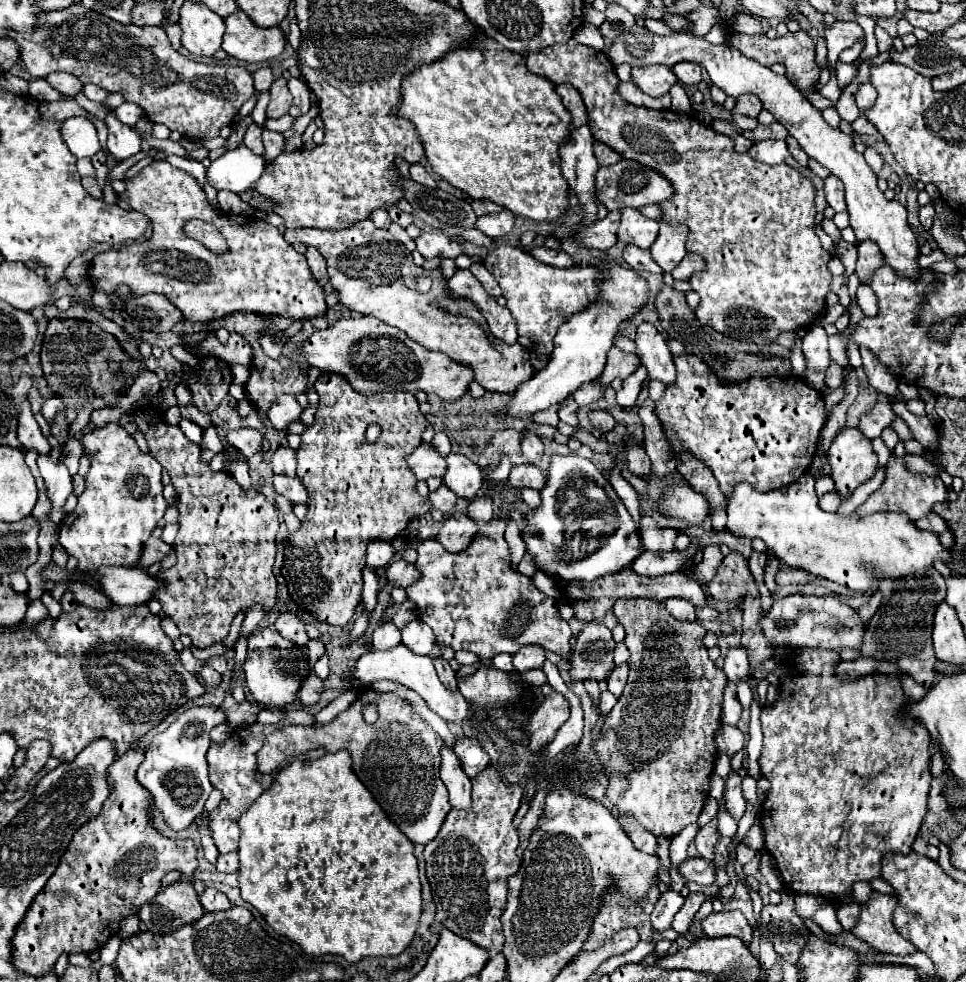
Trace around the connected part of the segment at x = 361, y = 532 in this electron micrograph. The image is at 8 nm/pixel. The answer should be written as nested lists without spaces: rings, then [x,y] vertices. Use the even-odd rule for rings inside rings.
[[[323,373],[319,375],[319,379],[315,381],[315,391],[319,393],[319,409],[315,413],[315,425],[305,429],[305,433],[301,435],[301,447],[297,449],[297,477],[299,481],[307,487],[309,491],[309,501],[307,501],[307,519],[305,519],[305,525],[301,525],[299,531],[295,533],[289,533],[285,537],[285,561],[283,561],[283,569],[281,569],[281,575],[289,575],[289,593],[291,597],[301,605],[301,607],[307,607],[309,611],[313,611],[317,615],[319,621],[325,621],[325,623],[331,623],[331,625],[347,625],[355,607],[359,605],[361,601],[361,587],[363,587],[363,579],[361,579],[361,569],[365,565],[365,549],[367,549],[367,541],[371,539],[385,539],[385,541],[391,541],[395,535],[399,535],[413,517],[423,517],[425,513],[431,511],[431,503],[427,497],[421,497],[417,491],[415,491],[415,475],[411,473],[411,469],[407,469],[407,457],[411,455],[411,451],[415,451],[415,447],[421,445],[421,435],[423,431],[431,425],[429,419],[419,411],[419,403],[417,399],[411,395],[411,393],[379,393],[379,395],[373,395],[373,397],[363,397],[359,395],[351,385],[349,381],[343,377],[343,375],[335,375],[335,373]],[[369,423],[379,423],[383,433],[381,437],[375,441],[375,443],[367,443],[365,439],[365,429]]]

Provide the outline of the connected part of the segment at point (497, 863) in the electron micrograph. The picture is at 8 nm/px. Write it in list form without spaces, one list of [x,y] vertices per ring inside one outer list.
[[[493,765],[473,777],[471,783],[471,809],[451,809],[439,837],[425,845],[423,855],[433,901],[437,905],[437,921],[455,935],[469,939],[495,955],[501,951],[505,941],[499,917],[507,903],[507,877],[521,865],[521,859],[515,855],[519,831],[513,825],[513,815],[519,809],[523,787],[503,783]]]

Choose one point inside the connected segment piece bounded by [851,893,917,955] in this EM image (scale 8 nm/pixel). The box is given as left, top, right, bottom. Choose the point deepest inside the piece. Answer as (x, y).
(875, 927)

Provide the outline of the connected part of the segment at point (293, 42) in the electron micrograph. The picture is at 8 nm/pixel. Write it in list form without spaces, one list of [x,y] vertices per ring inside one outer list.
[[[296,17],[290,21],[290,32],[287,37],[287,41],[291,47],[297,51],[301,42],[301,31],[299,29],[298,20]]]

